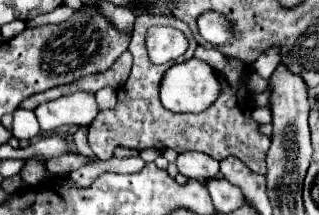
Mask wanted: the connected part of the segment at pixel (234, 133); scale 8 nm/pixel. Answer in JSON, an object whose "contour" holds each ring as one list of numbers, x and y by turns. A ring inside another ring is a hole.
{"contour":[[138,16,128,50,134,56,134,66,132,66,130,78,124,84,126,90,120,90,116,106,112,110,98,112,98,116,94,118,94,122,88,128,88,146,92,148,96,158,100,158,100,160,112,158,114,148,118,148,118,146,132,148,132,150,174,148,178,154,196,150,196,152,204,152,204,154,212,156,214,160,224,160,228,156,236,156,252,172,266,174,264,158,266,158,266,152,270,146,270,138,262,136,258,132,258,124,250,116,252,114,252,96,248,94,248,88,244,84,246,76,248,76,246,64,242,64,240,60,234,60,234,58,226,58,214,48,204,48,204,46,196,48,196,40,194,40,190,28,184,22,180,22,176,18,168,18,168,16],[152,24,180,26,180,30,186,34,186,38,190,40,190,48,178,62,184,62,184,60,190,60,192,56,196,56,214,68,214,72,222,84,222,92,220,92,218,100,214,102,214,106,210,106,208,110,198,114,174,113,162,106,162,102,158,98,158,88,160,88,160,80,162,80,164,72,170,68,170,64,154,66,146,56,144,34]]}

